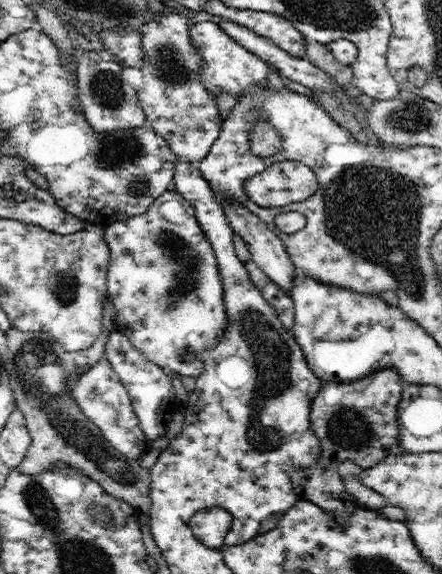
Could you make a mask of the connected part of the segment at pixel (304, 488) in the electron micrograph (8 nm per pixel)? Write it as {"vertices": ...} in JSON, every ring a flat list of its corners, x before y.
{"vertices":[[395,366,381,368,355,381,323,382,311,403,311,430,321,442,321,457,311,469,293,469,291,482,295,495,310,501,330,513,340,525,345,525,353,511,362,505,341,486,338,467,345,460,354,461,360,469,373,467,389,455,405,454,399,440,398,409,404,382]]}

